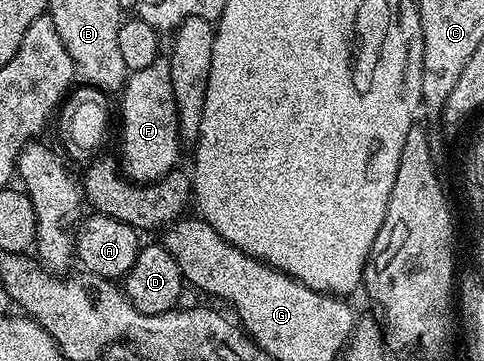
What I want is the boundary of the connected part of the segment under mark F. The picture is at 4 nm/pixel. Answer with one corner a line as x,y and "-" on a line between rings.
167,59
150,62
137,72
129,72
122,89
124,101
120,112
124,115
124,160
122,171
129,180
151,182
161,180
177,167
180,160
180,119
174,102
174,82
170,82

